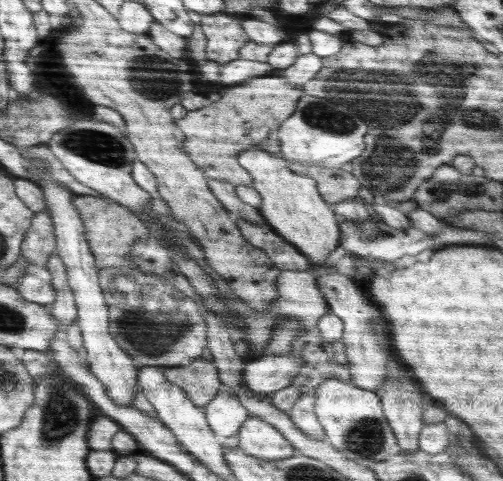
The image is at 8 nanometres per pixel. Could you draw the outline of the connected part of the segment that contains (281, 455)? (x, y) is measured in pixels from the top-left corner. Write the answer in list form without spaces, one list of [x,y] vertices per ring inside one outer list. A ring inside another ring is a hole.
[[[256,416],[247,417],[236,435],[239,436],[238,447],[255,458],[278,461],[298,454],[297,450],[292,448],[291,443],[275,427]]]

